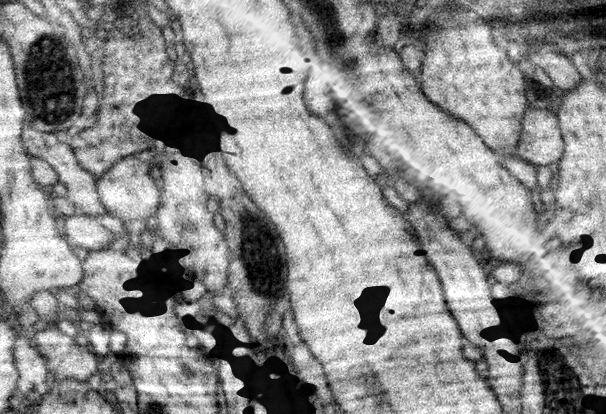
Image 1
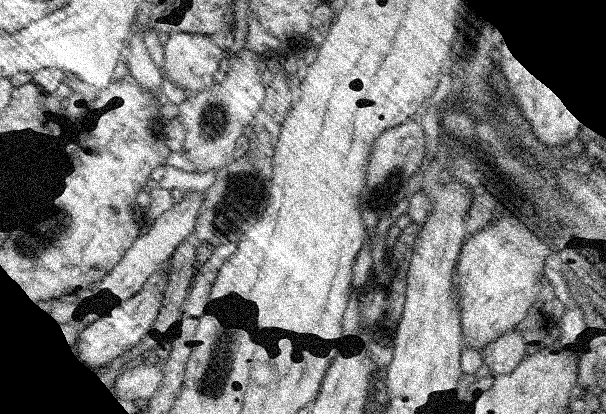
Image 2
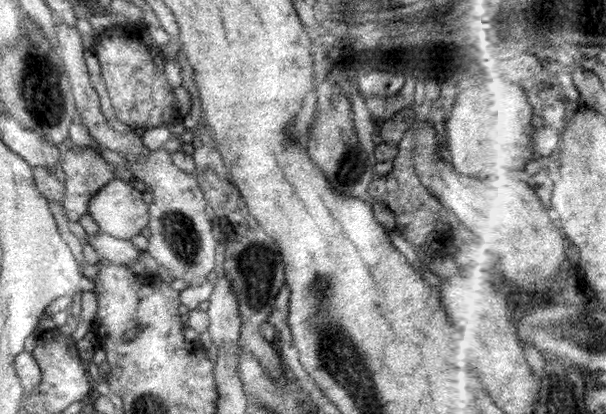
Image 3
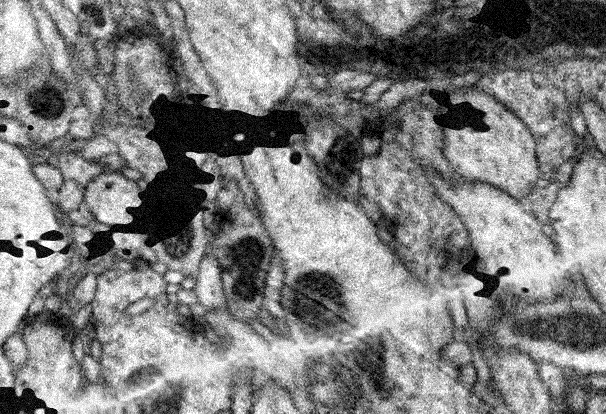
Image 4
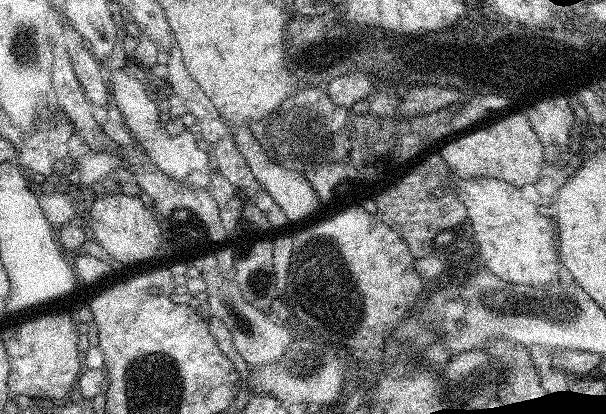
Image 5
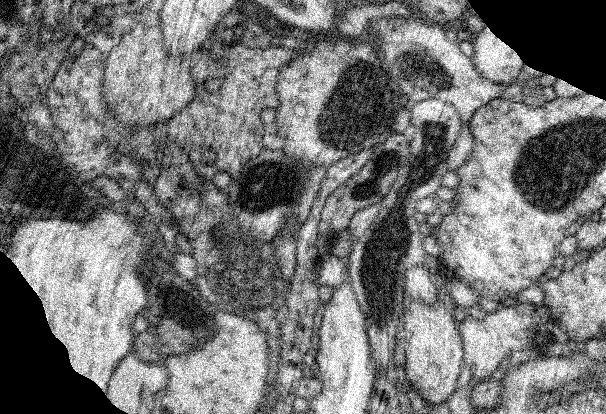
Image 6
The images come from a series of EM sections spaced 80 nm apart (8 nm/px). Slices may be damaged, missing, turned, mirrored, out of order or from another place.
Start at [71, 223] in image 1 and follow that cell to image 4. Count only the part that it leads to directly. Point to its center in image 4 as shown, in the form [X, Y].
[124, 240]

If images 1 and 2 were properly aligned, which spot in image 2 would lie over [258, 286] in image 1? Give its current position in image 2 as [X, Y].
[224, 208]

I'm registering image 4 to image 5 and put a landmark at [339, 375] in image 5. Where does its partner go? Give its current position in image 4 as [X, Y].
[362, 393]

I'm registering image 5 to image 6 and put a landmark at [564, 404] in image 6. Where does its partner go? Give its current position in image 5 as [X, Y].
[0, 298]

